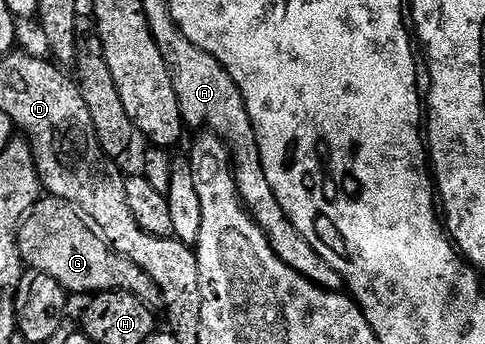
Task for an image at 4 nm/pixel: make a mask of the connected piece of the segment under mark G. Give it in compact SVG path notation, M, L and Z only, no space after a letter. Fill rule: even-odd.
M45 195L39 199L25 217L17 234L20 259L33 269L33 273L49 275L60 283L68 294L88 292L128 292L149 306L161 303L160 287L143 272L137 264L130 262L100 237L99 232L88 223L76 205L57 196Z

